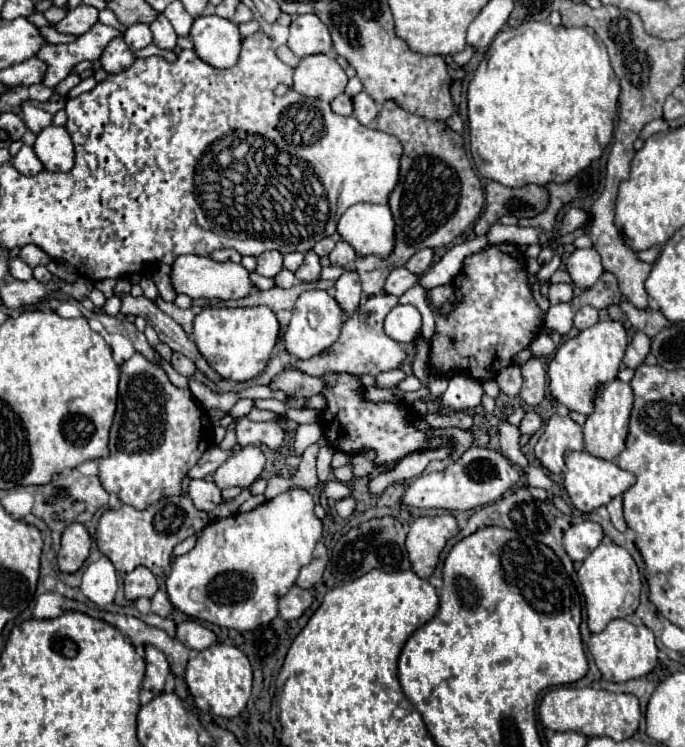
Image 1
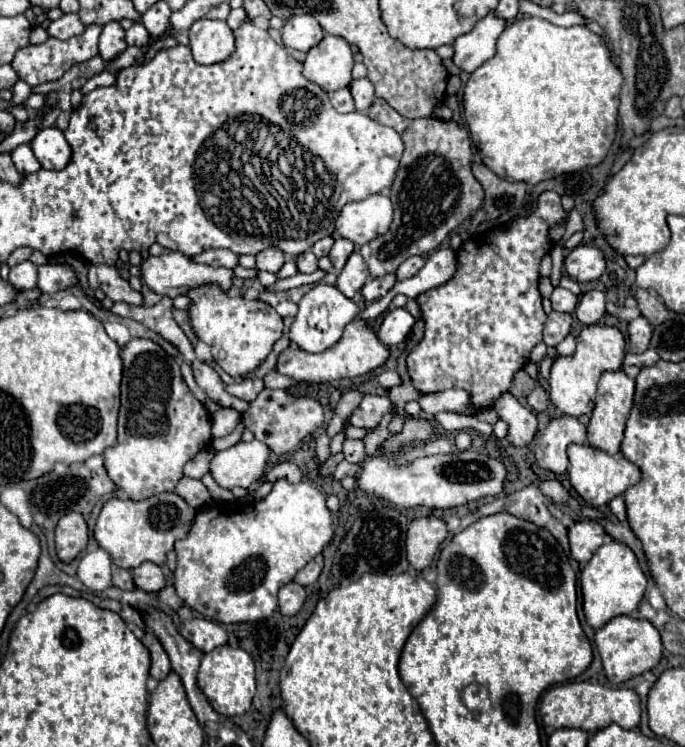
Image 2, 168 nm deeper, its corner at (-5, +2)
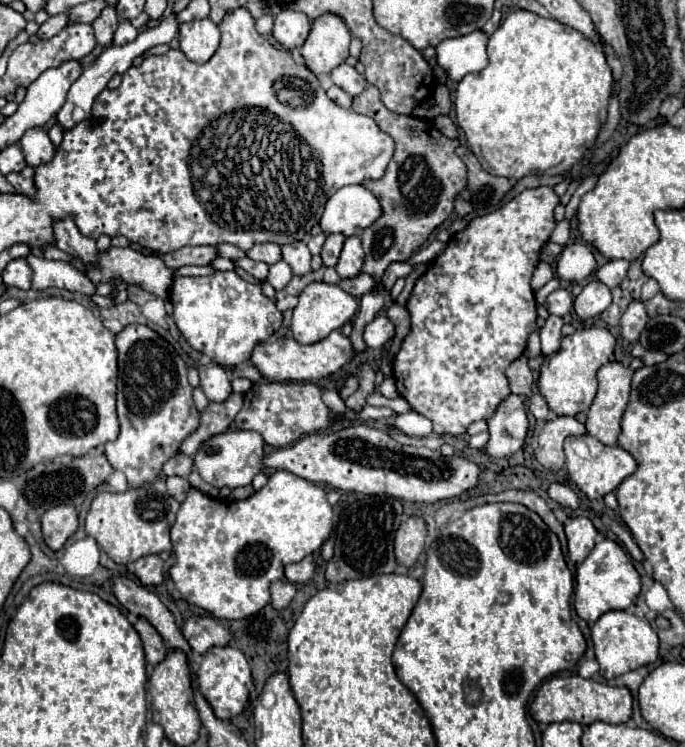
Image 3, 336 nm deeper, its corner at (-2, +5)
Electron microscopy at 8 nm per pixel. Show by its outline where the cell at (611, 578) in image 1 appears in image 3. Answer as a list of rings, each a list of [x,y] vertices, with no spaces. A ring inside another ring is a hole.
[[[602,538],[594,546],[590,556],[576,570],[576,592],[574,592],[576,614],[588,624],[594,624],[604,612],[626,610],[628,606],[632,606],[638,594],[640,594],[640,576],[632,560],[614,540]]]

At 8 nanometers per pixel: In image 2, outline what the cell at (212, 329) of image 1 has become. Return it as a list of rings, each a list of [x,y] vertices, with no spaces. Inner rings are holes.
[[[203,285],[189,291],[187,296],[193,299],[193,305],[189,307],[189,317],[197,337],[211,345],[211,353],[219,367],[235,379],[255,371],[273,351],[275,341],[283,333],[283,319],[271,305],[259,299],[249,301],[241,295],[223,293],[215,285]]]

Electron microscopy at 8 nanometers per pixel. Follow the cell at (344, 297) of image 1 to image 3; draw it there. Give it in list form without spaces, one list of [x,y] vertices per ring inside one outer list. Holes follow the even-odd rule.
[[[348,236],[340,254],[340,260],[336,264],[336,272],[340,278],[354,278],[360,274],[360,268],[364,264],[364,250],[358,236]]]

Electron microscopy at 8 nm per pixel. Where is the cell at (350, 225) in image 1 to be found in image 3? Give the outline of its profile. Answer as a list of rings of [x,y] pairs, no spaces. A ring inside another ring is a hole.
[[[352,184],[336,190],[326,200],[324,214],[320,218],[320,228],[324,234],[340,232],[344,236],[354,236],[362,228],[378,220],[380,214],[382,208],[376,196],[360,184]]]

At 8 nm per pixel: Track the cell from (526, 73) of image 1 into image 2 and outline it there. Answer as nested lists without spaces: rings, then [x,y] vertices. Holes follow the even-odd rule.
[[[525,17],[525,19],[515,19],[511,25],[505,27],[505,31],[501,33],[501,37],[497,39],[497,53],[495,57],[487,59],[481,67],[477,67],[467,85],[465,85],[465,93],[463,93],[463,103],[465,103],[465,119],[467,119],[467,127],[471,133],[471,139],[483,159],[483,163],[497,173],[501,179],[505,181],[525,181],[529,187],[545,181],[545,179],[553,179],[559,177],[563,173],[575,173],[581,171],[589,165],[597,165],[603,161],[603,157],[607,155],[607,151],[613,145],[615,133],[617,133],[617,107],[619,107],[619,93],[621,93],[621,71],[613,65],[607,43],[601,35],[591,33],[587,27],[575,25],[575,27],[557,27],[545,19],[539,17]]]

